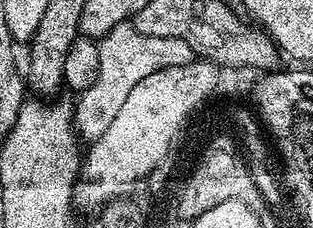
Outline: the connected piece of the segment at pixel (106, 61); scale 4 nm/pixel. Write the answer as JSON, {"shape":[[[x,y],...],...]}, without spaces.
{"shape":[[[130,21],[117,24],[99,43],[99,75],[89,88],[85,88],[74,99],[74,128],[80,139],[99,140],[103,138],[105,128],[113,124],[113,116],[121,112],[121,104],[133,92],[136,84],[141,84],[145,76],[153,72],[161,72],[161,68],[180,66],[193,61],[193,52],[185,40],[177,40],[173,36],[145,36]]]}

